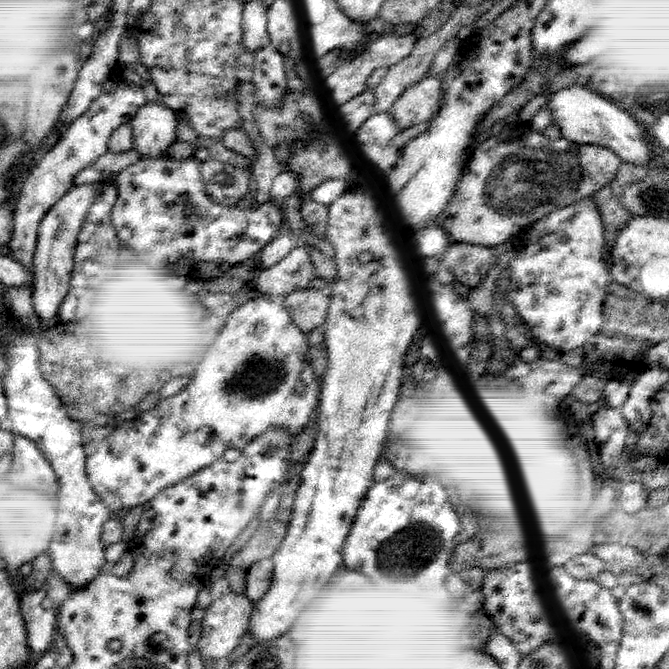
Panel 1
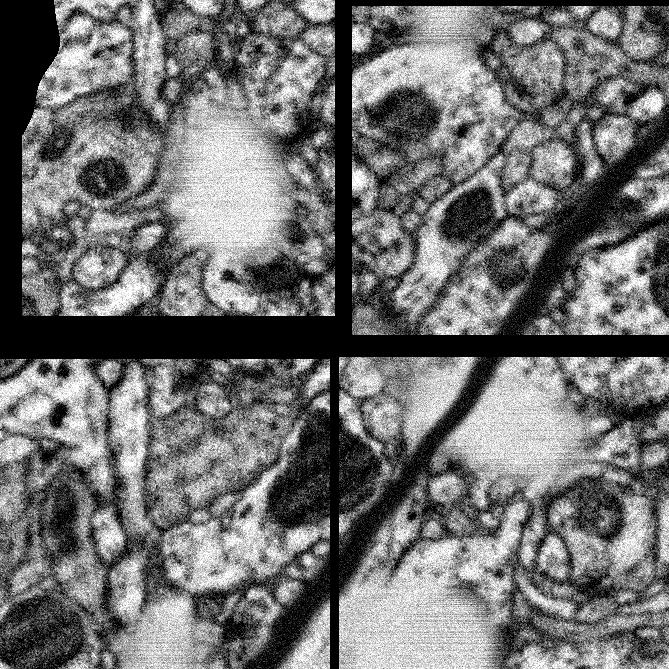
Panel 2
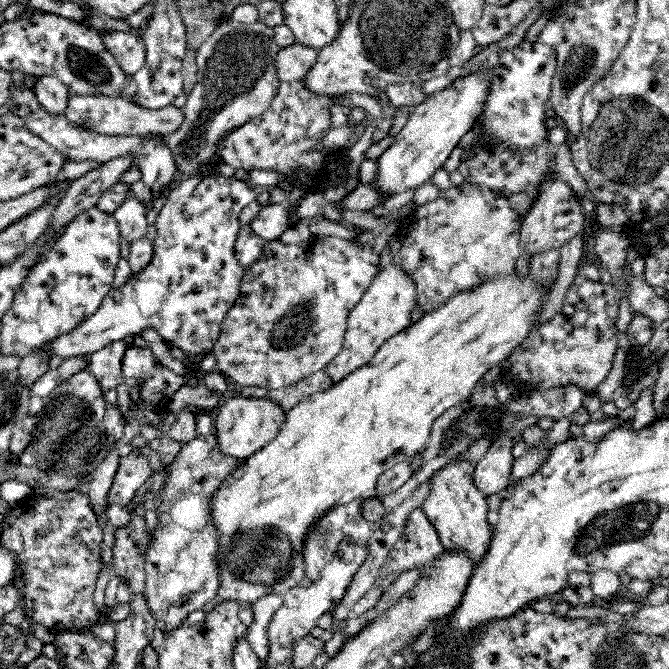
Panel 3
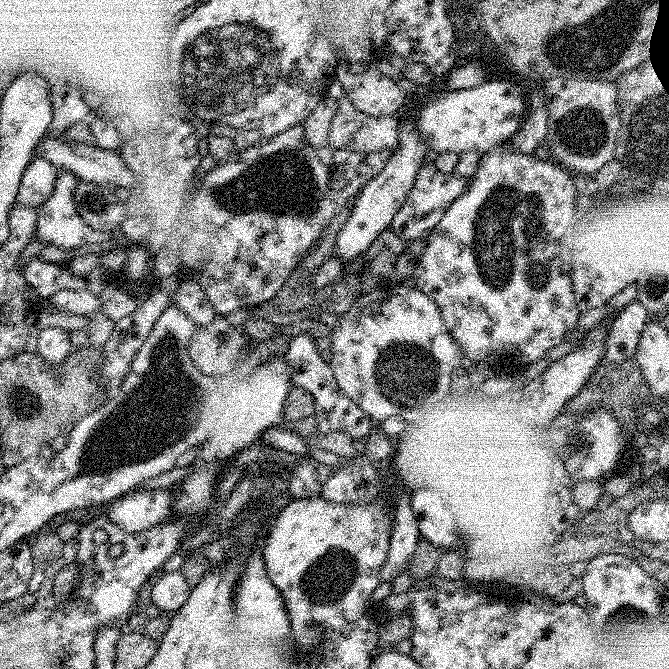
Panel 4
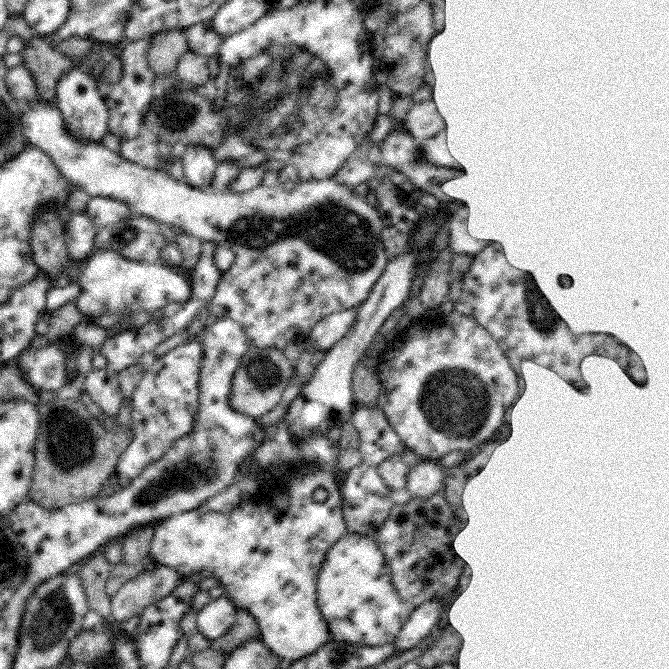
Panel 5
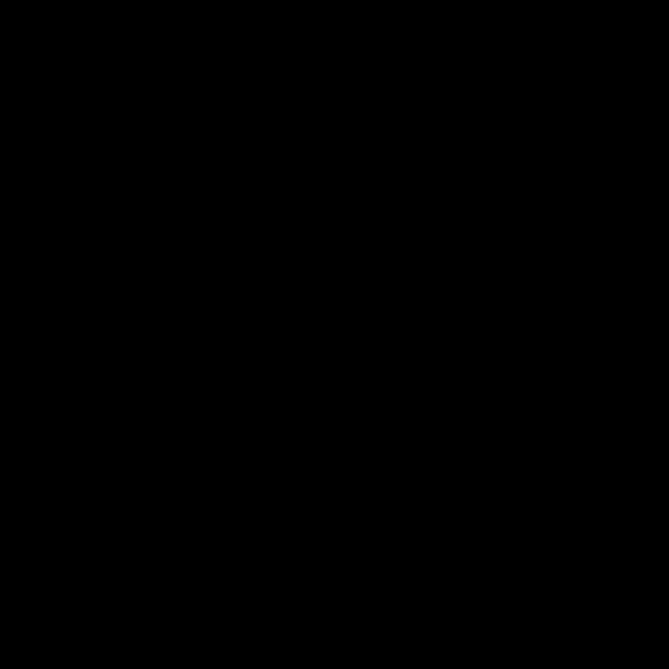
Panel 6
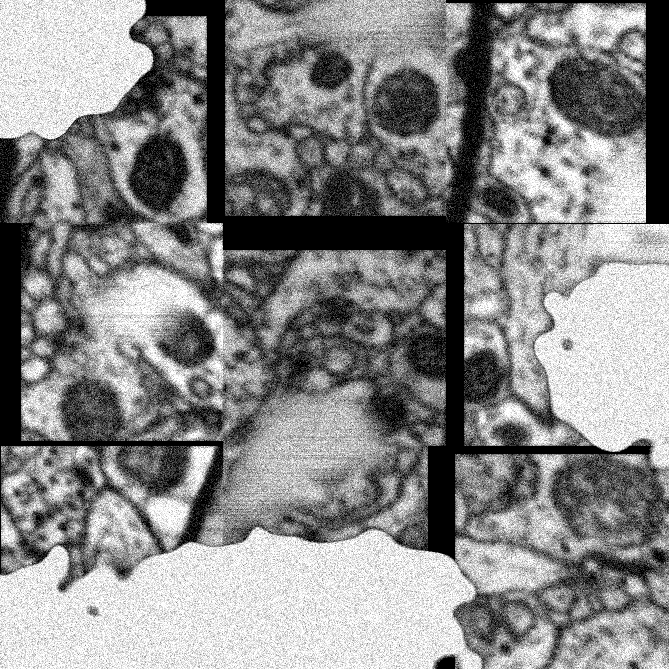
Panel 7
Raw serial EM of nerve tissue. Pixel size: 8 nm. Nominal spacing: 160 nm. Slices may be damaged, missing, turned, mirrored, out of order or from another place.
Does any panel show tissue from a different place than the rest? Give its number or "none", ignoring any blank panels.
3

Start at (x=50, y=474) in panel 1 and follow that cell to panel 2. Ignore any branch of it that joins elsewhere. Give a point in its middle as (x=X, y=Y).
(x=110, y=541)

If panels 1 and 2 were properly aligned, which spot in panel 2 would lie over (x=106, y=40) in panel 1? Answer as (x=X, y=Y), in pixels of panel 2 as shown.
(x=198, y=83)

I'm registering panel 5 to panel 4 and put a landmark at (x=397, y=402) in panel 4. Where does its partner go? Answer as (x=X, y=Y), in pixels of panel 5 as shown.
(x=447, y=430)

